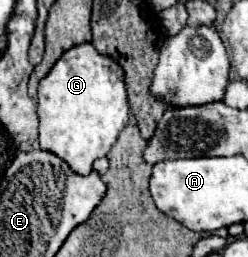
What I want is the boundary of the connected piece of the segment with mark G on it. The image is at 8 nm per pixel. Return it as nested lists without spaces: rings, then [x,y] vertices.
[[[80,44],[54,64],[38,86],[38,144],[40,150],[62,158],[76,174],[92,172],[96,158],[102,158],[114,146],[118,134],[130,118],[122,68],[94,50],[92,44]]]

